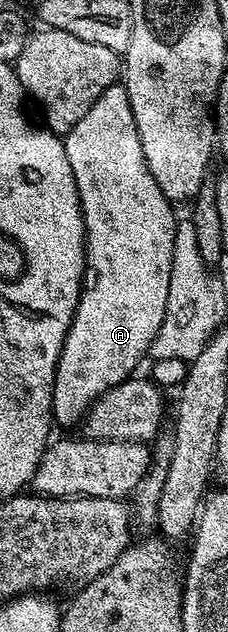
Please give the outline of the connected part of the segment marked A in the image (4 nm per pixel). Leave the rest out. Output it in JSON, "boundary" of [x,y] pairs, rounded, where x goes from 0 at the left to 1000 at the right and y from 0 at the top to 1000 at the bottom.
{"boundary":[[[548,133],[474,138],[474,144],[386,169],[386,182],[285,212],[281,228],[360,323],[390,432],[360,440],[360,468],[342,472],[325,503],[263,555],[228,644],[232,665],[250,671],[259,666],[272,672],[325,672],[373,661],[425,628],[592,595],[601,584],[588,582],[618,574],[623,563],[636,566],[654,560],[667,536],[684,536],[684,524],[702,524],[702,511],[719,511],[746,424],[772,411],[772,400],[754,321],[702,302],[632,252],[632,233],[614,233],[614,214],[596,207],[596,188],[579,188],[579,163],[561,163]]]}

